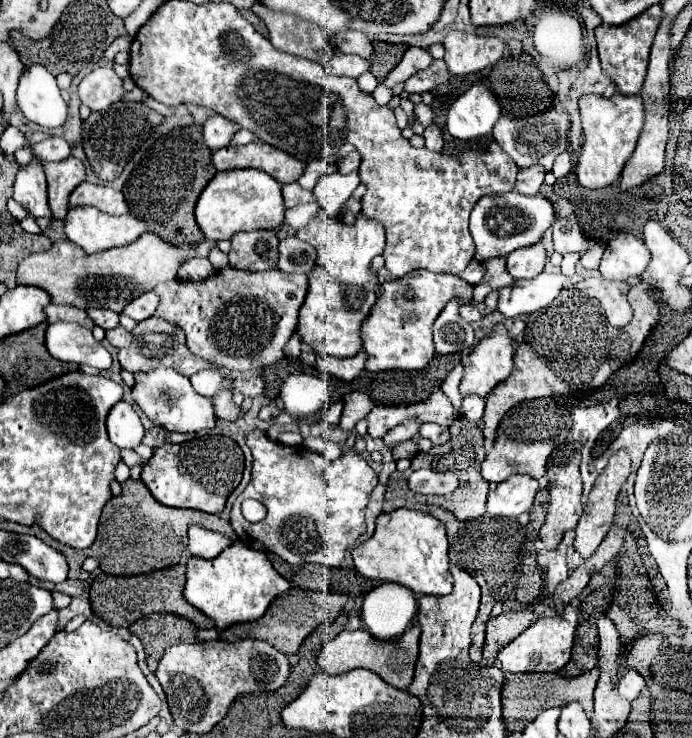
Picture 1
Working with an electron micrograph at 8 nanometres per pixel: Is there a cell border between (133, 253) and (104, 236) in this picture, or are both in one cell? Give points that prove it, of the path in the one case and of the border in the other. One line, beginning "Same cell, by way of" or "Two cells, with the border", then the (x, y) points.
Two cells, with the border (66, 239), (71, 240), (71, 242), (80, 246), (87, 254), (91, 255), (110, 250), (111, 248), (132, 244), (141, 234), (148, 231)

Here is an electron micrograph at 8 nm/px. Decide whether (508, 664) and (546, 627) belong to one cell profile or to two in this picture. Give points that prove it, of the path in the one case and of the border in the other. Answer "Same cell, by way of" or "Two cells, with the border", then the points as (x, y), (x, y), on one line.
Same cell, by way of (528, 646)

